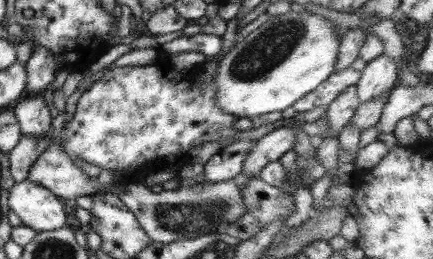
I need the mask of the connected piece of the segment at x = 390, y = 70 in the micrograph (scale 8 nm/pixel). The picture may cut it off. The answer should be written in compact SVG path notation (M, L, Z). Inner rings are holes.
M384 54L366 63L355 83L360 102L366 102L382 93L390 92L389 88L395 84L397 79L396 69L394 60Z

